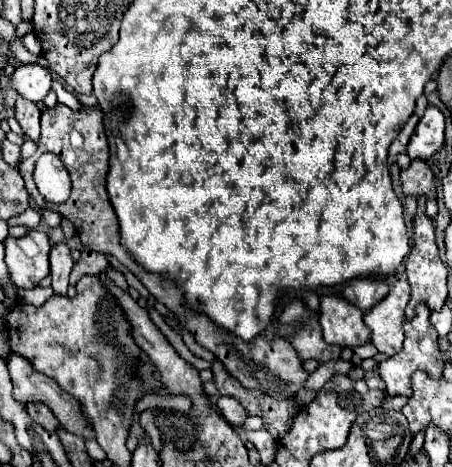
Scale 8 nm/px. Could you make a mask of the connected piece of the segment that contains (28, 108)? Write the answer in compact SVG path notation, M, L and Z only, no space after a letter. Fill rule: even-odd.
M24 98L16 100L16 120L24 132L26 138L38 142L40 138L40 110L34 102L28 102Z

